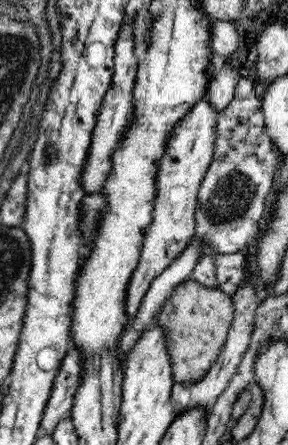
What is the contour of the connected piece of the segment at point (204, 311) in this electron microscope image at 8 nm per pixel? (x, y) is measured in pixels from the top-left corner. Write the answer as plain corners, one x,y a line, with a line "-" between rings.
187,279
181,284
157,311
154,325
167,331
163,334
170,355
173,379
176,383
195,383
205,377
223,351
234,315
233,301
231,294
219,288
207,288
193,279

